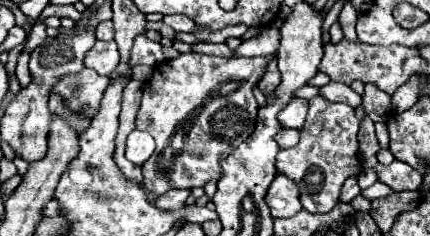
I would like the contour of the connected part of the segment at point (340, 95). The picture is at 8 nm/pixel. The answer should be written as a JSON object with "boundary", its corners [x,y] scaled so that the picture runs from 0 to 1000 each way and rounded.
{"boundary":[[[760,352],[756,369],[742,377],[742,403],[770,436],[807,436],[816,453],[835,453],[840,445],[840,403],[830,403],[816,369],[798,360],[798,352]]]}

